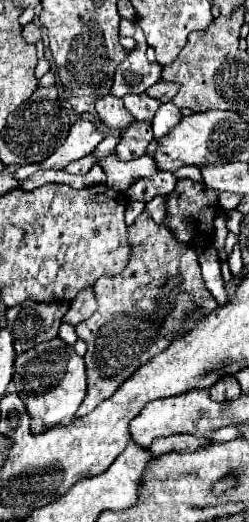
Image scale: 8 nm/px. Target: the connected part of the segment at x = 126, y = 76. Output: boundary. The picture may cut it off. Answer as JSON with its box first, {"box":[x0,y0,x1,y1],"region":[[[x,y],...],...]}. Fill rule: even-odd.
{"box":[111,19,161,97],"region":[[[121,19],[121,37],[134,37],[135,49],[127,55],[127,59],[115,69],[111,95],[123,97],[127,93],[145,93],[147,87],[155,85],[161,79],[161,65],[147,61],[147,42],[143,30],[135,21]]]}

